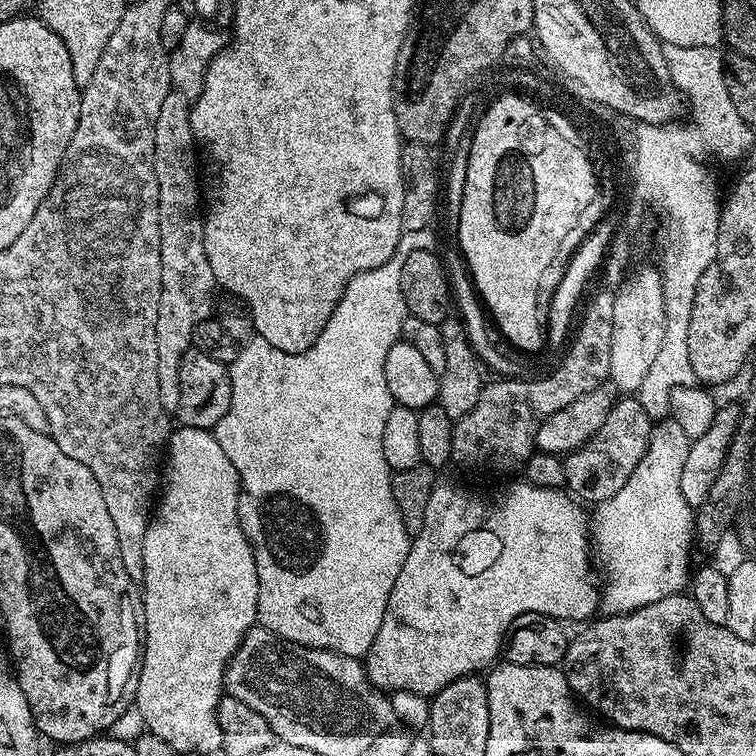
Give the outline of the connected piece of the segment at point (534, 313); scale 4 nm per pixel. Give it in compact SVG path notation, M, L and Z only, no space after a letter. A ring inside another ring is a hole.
M521 94L517 100L500 100L492 112L484 111L480 120L476 124L473 134L472 149L469 151L469 162L466 166L465 188L461 200L459 251L466 261L467 269L471 275L472 283L490 317L491 323L499 329L501 335L505 337L521 353L536 352L545 347L546 324L542 319L542 308L540 312L540 287L544 284L544 275L548 272L548 267L556 259L566 258L570 254L572 244L576 243L582 232L592 224L592 216L596 216L596 204L592 204L592 172L588 172L588 164L584 164L584 156L580 156L580 151L572 148L571 142L565 142L560 133L559 127L553 121L542 118L539 103L528 101L527 95Z

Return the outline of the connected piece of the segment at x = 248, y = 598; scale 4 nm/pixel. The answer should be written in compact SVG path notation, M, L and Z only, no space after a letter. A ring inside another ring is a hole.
M177 427L168 437L166 449L166 467L162 472L162 480L166 487L154 508L154 515L149 519L146 538L142 542L142 562L144 563L144 608L142 604L142 659L138 665L138 675L134 680L136 698L134 704L142 712L144 727L151 735L162 738L162 742L170 742L174 750L181 754L188 752L208 752L211 748L219 749L223 745L222 730L218 726L216 707L221 696L225 695L224 671L238 650L242 638L257 623L258 610L258 570L254 562L254 554L250 542L240 525L238 506L240 505L240 479L238 470L234 470L234 462L226 458L222 446L218 446L215 435L207 428Z

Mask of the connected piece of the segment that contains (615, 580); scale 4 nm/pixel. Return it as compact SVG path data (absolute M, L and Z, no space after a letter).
M671 418L653 423L646 454L642 458L642 462L638 462L638 466L634 466L634 474L630 474L630 478L626 478L626 486L622 486L622 490L618 490L618 494L614 494L610 499L595 505L593 512L596 513L591 513L590 544L594 549L594 556L598 561L598 564L598 559L600 559L600 564L604 567L604 580L602 579L602 608L605 613L621 616L624 612L633 612L642 606L650 606L650 602L658 602L658 598L662 598L663 596L675 596L683 593L685 589L689 587L690 569L693 567L692 548L694 549L694 508L693 505L686 502L686 498L682 498L682 466L686 462L689 443L690 441L686 434L686 430L682 430L682 426L678 426L678 422L674 422Z

